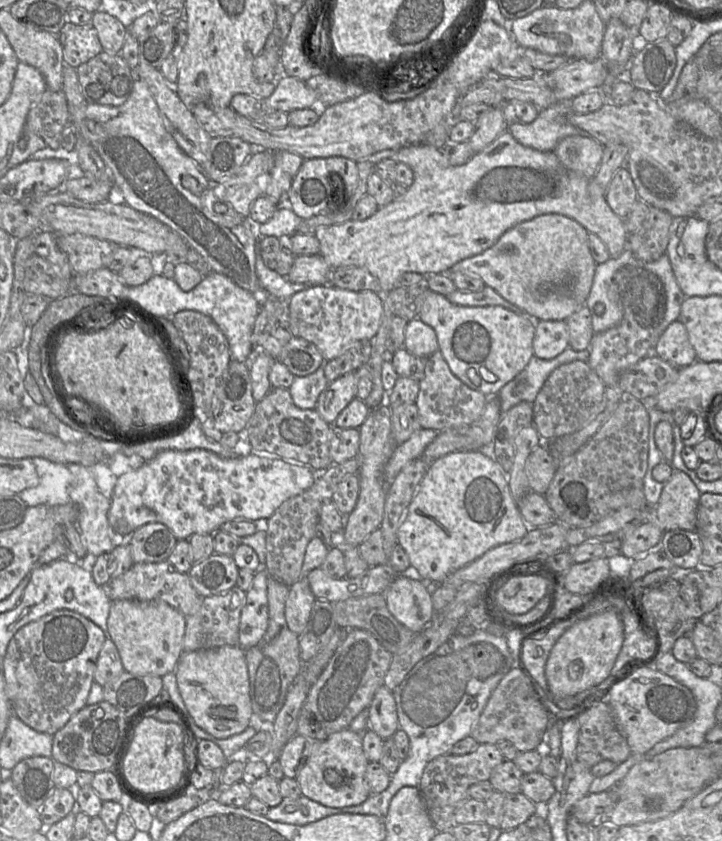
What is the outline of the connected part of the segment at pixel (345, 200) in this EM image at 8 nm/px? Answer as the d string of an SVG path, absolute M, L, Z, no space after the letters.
M345 157L304 160L288 192L287 205L302 220L320 213L338 214L349 204L358 184L357 162Z

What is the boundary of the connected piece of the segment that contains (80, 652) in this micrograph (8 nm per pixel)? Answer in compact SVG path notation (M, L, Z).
M71 610L54 611L19 629L10 640L1 665L5 691L13 714L42 733L54 735L63 728L71 717L87 705L97 658L105 640L99 626Z

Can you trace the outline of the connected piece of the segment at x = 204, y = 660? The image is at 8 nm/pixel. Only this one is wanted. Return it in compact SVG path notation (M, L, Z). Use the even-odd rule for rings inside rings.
M220 646L183 652L175 669L179 693L195 724L217 739L242 733L253 714L245 649Z

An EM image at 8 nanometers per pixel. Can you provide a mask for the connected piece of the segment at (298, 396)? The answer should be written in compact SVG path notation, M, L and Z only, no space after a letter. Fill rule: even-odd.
M322 365L315 373L304 377L295 377L288 390L297 408L310 410L315 409L319 395L329 384Z

